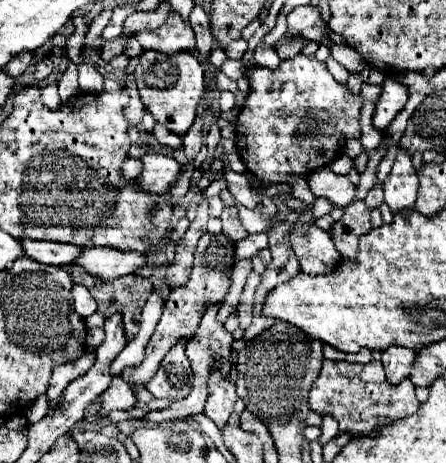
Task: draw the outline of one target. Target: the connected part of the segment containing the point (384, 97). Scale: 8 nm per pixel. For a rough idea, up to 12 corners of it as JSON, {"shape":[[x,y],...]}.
{"shape":[[387,77],[373,127],[383,131],[407,101],[407,89]]}

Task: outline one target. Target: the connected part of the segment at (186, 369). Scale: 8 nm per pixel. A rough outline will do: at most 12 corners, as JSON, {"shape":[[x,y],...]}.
{"shape":[[177,341],[147,389],[183,399],[191,391],[187,341]]}

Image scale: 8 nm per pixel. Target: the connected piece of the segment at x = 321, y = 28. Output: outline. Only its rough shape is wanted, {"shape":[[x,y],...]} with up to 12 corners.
{"shape":[[315,5],[287,15],[287,33],[311,41],[329,39],[327,23]]}

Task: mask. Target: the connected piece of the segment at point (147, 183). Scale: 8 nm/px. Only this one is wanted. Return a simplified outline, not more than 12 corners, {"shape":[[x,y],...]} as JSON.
{"shape":[[161,153],[143,155],[139,185],[167,195],[183,167]]}

